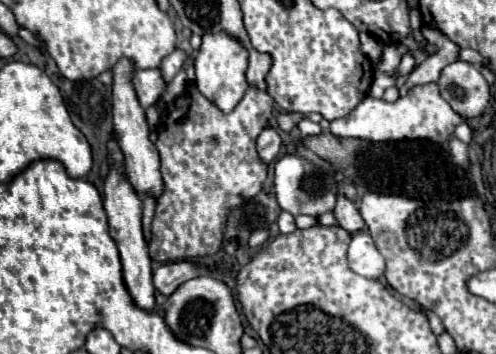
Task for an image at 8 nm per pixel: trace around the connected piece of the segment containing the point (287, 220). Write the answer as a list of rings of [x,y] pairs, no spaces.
[[[282,212],[282,214],[280,214],[280,218],[278,218],[278,226],[280,226],[280,232],[282,232],[282,234],[294,232],[294,230],[296,230],[294,216],[292,216],[292,214],[288,214],[288,212]]]

